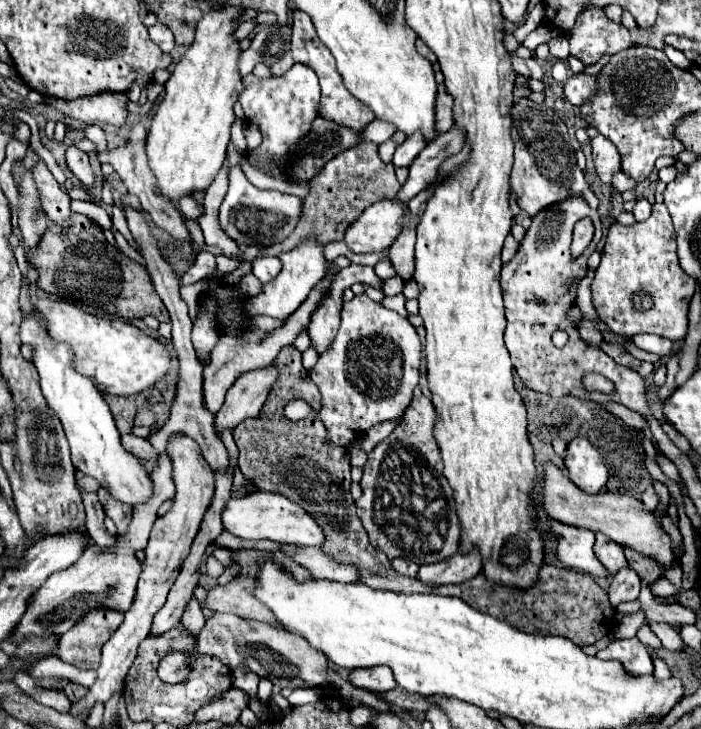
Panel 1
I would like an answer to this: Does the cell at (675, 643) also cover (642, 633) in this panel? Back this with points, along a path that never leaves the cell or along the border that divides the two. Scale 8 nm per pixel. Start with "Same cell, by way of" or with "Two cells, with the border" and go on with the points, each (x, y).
Two cells, with the border (648, 623), (650, 629), (657, 635), (657, 638), (659, 638), (659, 640), (661, 641), (662, 647)

